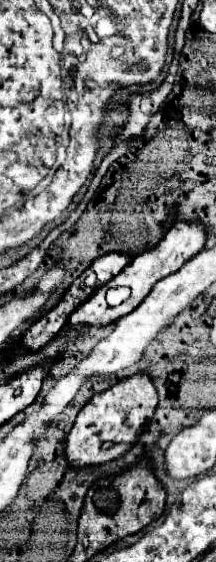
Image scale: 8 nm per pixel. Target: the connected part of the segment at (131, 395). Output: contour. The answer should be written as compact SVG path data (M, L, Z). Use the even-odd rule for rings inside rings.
M141 372L119 380L105 392L95 394L79 412L65 442L65 456L73 468L87 464L103 464L119 458L137 440L139 430L153 418L157 406L157 388L149 372Z

